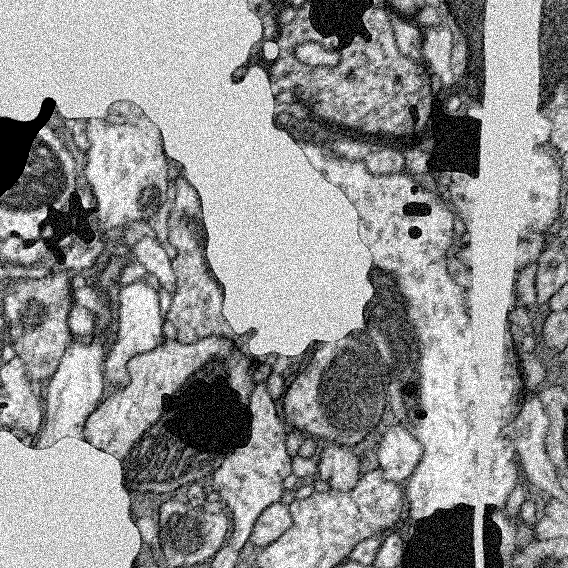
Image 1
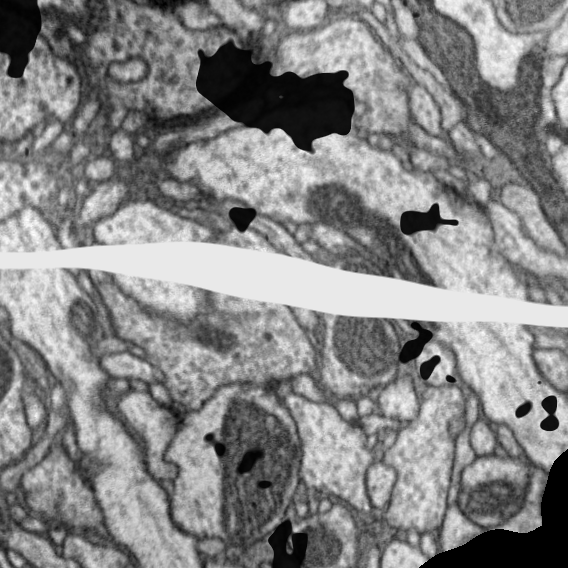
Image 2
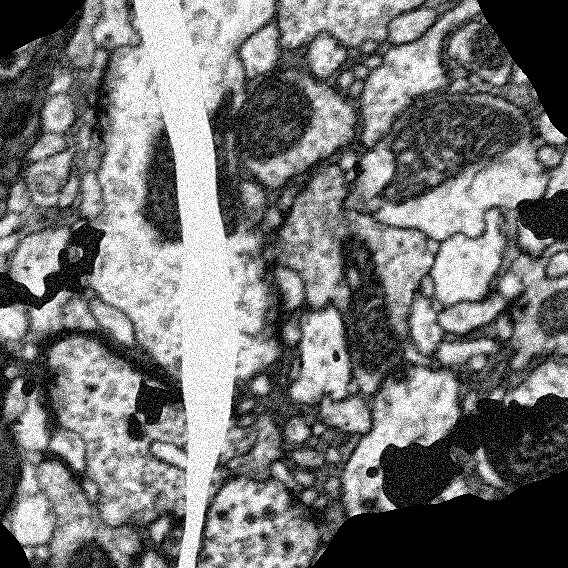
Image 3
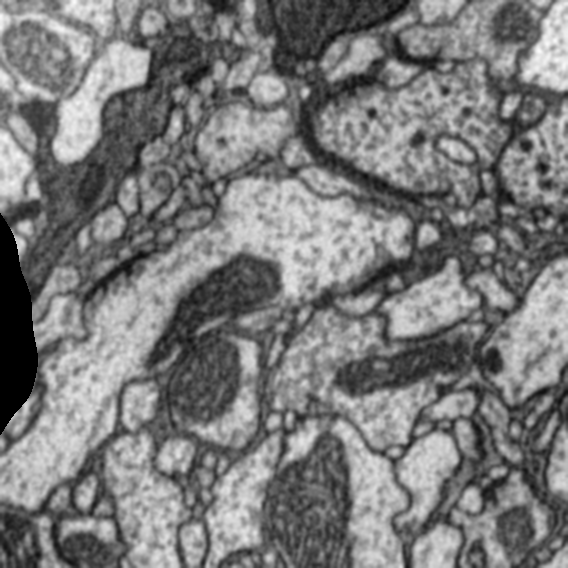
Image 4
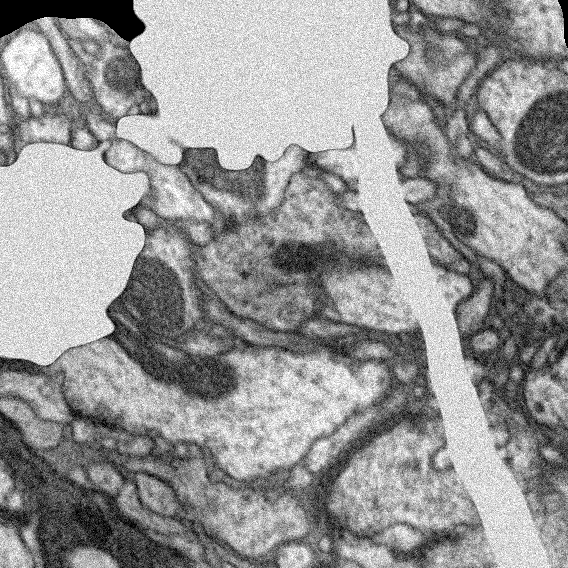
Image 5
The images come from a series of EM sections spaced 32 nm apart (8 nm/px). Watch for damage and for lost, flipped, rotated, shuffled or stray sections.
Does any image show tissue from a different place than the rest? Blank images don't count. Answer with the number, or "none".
none

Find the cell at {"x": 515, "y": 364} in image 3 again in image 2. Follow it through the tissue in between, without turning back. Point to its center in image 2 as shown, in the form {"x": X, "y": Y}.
{"x": 55, "y": 486}

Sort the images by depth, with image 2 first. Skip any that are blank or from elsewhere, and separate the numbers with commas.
2, 5, 1, 4, 3

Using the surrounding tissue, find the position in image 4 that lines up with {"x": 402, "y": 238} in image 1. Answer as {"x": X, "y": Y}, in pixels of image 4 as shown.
{"x": 257, "y": 227}

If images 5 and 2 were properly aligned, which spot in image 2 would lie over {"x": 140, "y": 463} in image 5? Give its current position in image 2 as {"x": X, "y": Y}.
{"x": 429, "y": 143}

